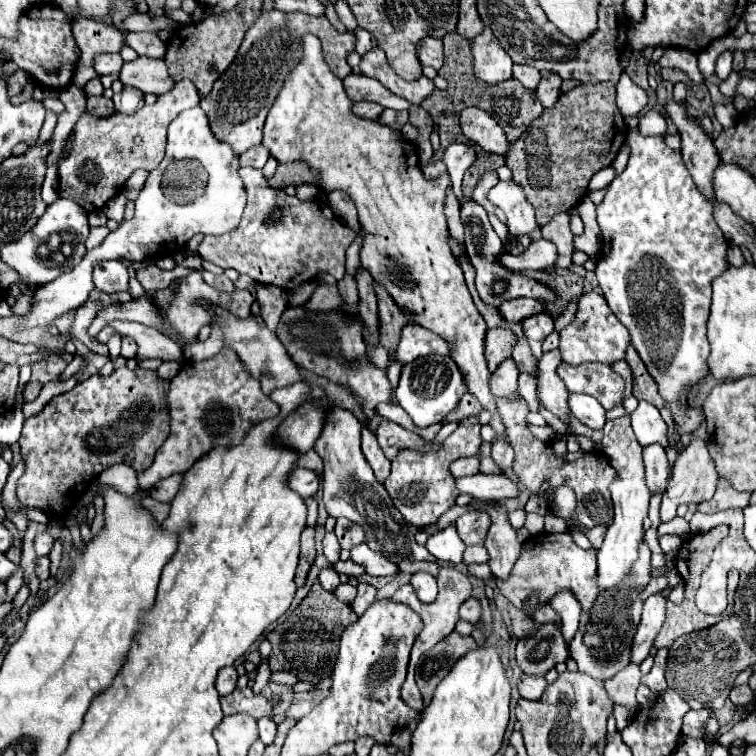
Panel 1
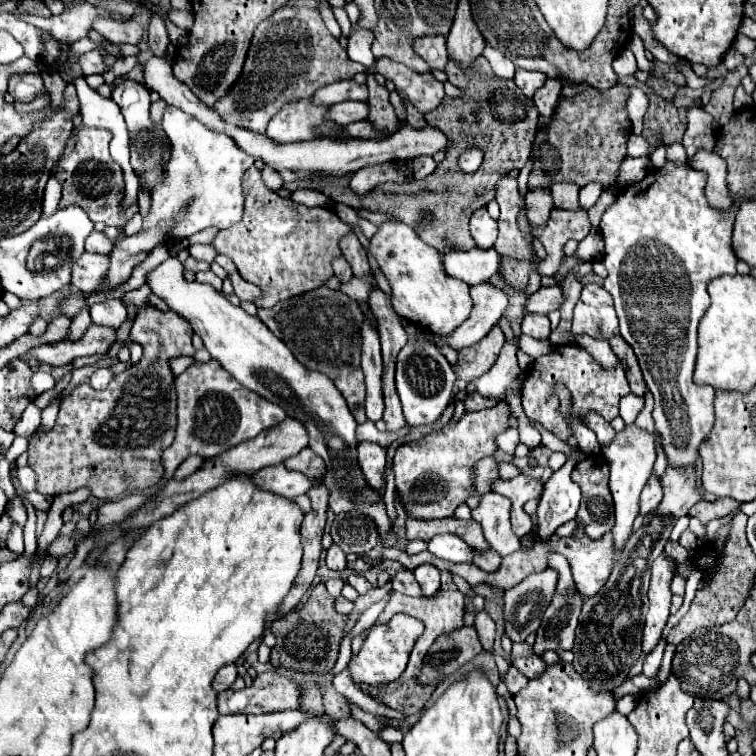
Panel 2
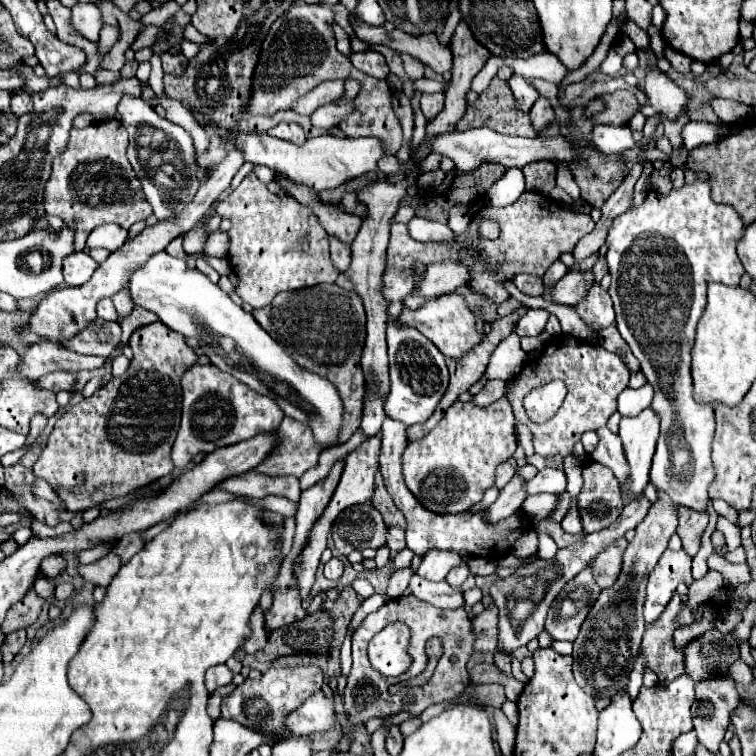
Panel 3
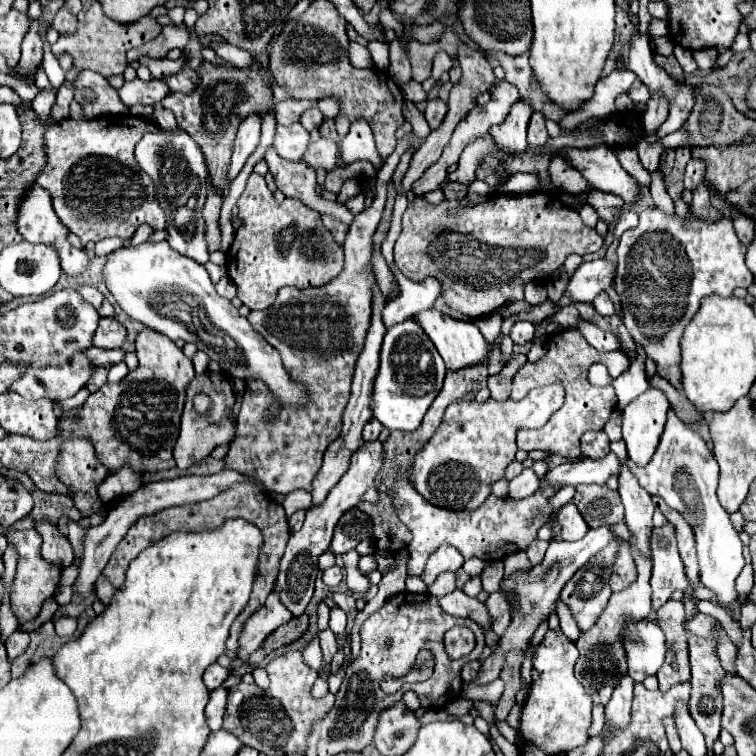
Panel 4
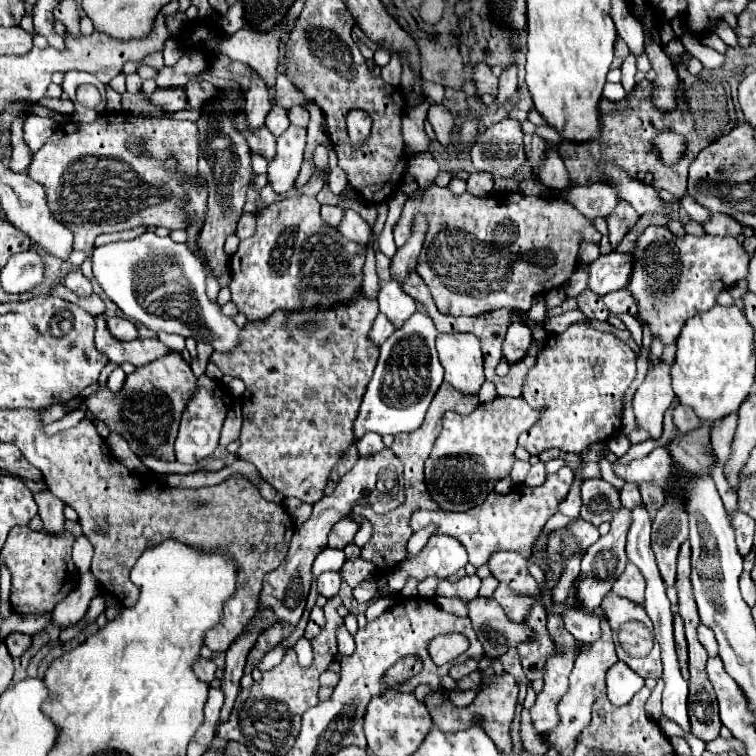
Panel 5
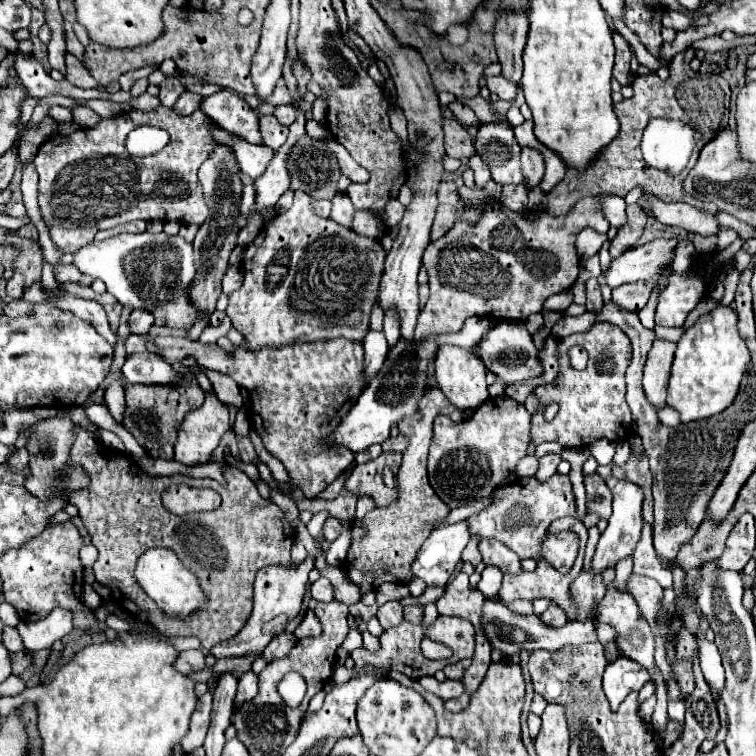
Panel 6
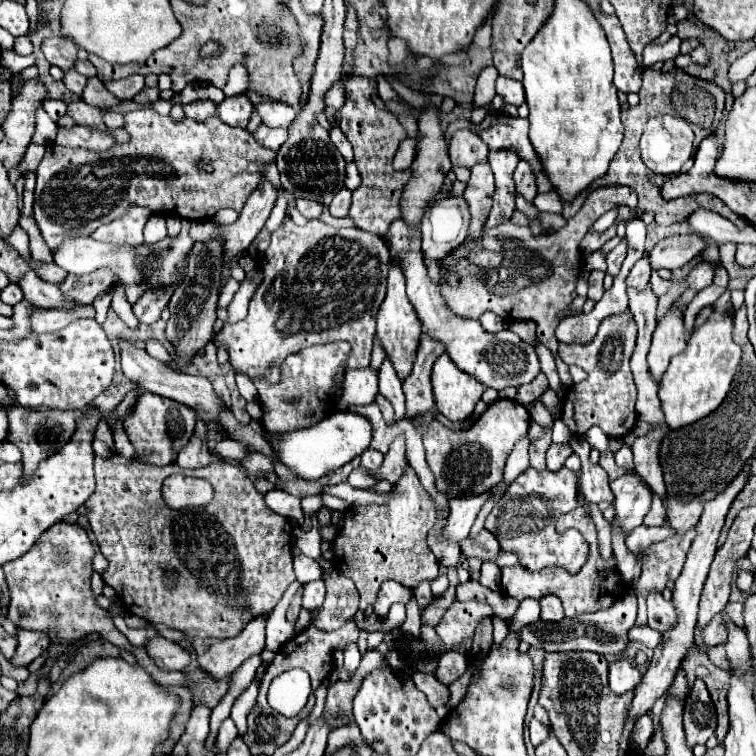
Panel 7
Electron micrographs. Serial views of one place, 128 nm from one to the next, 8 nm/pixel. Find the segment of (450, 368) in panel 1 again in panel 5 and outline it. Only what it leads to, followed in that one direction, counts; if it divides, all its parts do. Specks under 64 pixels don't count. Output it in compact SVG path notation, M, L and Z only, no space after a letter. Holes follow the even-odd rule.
M412 314L404 326L394 332L382 346L380 346L380 358L378 358L378 366L374 370L374 376L368 384L368 390L364 394L362 406L358 410L358 416L354 420L354 438L360 440L366 432L376 432L380 436L386 434L400 434L400 432L414 432L416 428L420 428L424 414L436 394L436 390L442 384L442 376L444 376L444 368L438 362L438 354L436 354L436 336L438 330L434 326L434 322L430 320L428 314Z

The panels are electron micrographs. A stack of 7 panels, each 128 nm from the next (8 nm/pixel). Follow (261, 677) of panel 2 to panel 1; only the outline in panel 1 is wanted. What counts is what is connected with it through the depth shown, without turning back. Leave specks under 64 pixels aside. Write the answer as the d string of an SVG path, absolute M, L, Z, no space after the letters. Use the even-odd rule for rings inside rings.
M248 686L246 688L236 688L232 694L222 696L220 702L222 702L222 712L224 714L246 712L246 714L256 716L256 718L270 716L272 706L274 706L272 700L266 700L260 694L254 694L252 688L248 688Z

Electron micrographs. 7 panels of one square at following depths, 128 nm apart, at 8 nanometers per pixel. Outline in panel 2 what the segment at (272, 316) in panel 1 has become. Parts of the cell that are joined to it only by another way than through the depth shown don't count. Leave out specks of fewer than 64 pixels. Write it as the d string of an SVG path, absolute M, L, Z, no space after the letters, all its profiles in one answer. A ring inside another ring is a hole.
M234 270L232 274L228 274L228 278L230 278L232 286L234 286L234 294L236 294L240 300L250 300L250 302L252 302L254 298L260 296L260 288L256 288L254 284L242 280L242 276L240 276L236 270Z

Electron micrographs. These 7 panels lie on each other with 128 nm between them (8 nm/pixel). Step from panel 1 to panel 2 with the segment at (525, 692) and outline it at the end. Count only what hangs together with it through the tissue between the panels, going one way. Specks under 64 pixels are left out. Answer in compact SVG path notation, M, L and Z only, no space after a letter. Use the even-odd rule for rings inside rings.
M514 666L508 668L508 672L506 672L506 676L504 676L502 680L504 680L504 684L508 686L508 690L510 690L512 696L514 696L516 692L520 692L520 690L528 684L528 678L526 678L522 672L518 672Z

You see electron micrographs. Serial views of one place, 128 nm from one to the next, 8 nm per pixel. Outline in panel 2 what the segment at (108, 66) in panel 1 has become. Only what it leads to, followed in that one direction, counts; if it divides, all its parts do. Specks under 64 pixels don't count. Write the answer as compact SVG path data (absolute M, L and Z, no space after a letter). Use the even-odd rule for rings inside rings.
M92 50L92 52L86 52L82 56L78 56L78 62L82 68L86 68L86 76L88 74L104 74L106 72L106 66L102 62L102 56L98 50Z

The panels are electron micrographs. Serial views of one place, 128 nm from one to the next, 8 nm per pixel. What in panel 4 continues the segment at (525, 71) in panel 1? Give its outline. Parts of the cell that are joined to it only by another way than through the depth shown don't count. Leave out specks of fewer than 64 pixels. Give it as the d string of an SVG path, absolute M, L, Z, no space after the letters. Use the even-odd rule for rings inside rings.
M518 100L506 120L500 126L490 128L490 138L494 140L496 148L500 148L506 154L520 154L528 148L526 144L526 128L528 120L532 116L532 110L528 104Z

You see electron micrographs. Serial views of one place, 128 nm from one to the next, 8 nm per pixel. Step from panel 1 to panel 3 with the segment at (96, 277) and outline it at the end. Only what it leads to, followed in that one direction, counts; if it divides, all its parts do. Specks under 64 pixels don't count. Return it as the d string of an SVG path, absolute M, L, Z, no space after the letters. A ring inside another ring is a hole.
M72 252L64 258L64 282L68 286L82 286L90 280L94 270L98 268L98 262L88 252Z

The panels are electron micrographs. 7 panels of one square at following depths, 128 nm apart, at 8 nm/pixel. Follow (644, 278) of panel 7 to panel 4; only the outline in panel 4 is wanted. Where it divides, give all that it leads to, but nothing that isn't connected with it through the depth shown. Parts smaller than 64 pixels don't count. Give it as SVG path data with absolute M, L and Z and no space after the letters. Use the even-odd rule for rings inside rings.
M602 292L592 304L594 304L594 308L596 308L602 316L610 316L610 314L614 314L614 304L612 304L612 300L610 300L610 296L608 296L606 292Z

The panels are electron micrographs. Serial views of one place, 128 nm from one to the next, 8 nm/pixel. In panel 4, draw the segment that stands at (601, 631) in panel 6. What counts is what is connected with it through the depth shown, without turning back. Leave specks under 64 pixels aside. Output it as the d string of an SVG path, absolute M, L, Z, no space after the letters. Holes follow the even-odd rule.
M535 540L528 546L530 548L526 550L526 554L533 566L539 564L543 560L548 546L549 541L545 540ZM558 600L556 614L558 614L558 618L560 618L560 628L562 628L562 632L564 632L568 638L572 638L572 640L576 642L576 640L582 636L582 630L578 628L576 618L572 616L570 608L568 608L568 606L566 606L562 600Z

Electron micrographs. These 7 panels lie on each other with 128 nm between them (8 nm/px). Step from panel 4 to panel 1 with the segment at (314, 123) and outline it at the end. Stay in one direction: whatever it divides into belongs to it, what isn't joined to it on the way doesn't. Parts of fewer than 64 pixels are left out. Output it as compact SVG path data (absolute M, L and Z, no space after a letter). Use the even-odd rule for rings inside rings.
M356 102L352 104L352 112L360 118L368 118L368 120L376 120L382 114L382 106L374 104L374 102Z

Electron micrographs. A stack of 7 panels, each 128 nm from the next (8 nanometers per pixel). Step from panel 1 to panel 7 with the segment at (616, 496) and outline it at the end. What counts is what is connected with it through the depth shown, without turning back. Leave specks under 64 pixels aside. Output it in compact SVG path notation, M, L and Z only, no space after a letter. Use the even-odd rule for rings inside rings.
M670 306L664 318L658 322L652 348L648 354L648 366L656 380L666 372L670 358L684 352L686 348L686 330L684 330L684 312L680 306Z

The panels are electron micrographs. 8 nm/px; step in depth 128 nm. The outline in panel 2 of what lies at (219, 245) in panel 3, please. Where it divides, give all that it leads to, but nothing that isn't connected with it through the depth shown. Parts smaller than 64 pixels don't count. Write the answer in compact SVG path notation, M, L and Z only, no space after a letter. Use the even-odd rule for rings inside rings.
M192 244L188 250L196 260L206 260L206 262L212 262L218 254L212 244Z

